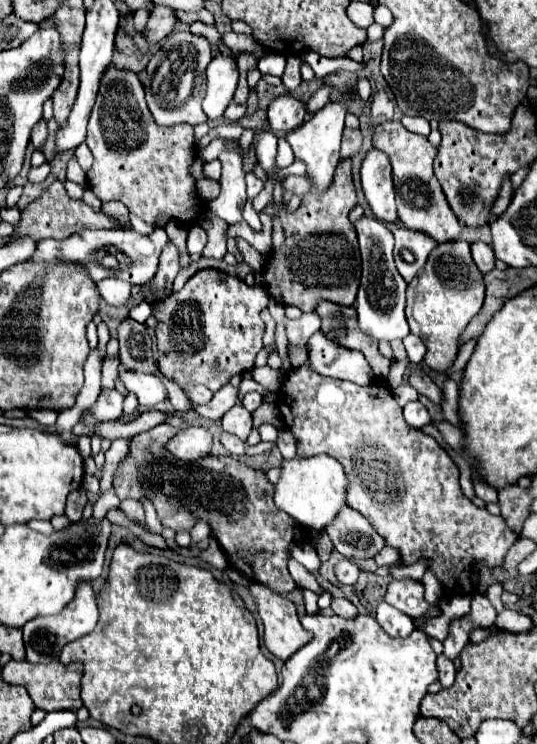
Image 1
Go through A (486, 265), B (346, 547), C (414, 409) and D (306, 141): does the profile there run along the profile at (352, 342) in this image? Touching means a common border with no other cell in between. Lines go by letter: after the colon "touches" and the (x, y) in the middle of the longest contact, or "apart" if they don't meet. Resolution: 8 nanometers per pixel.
A: apart
B: apart
C: apart
D: apart

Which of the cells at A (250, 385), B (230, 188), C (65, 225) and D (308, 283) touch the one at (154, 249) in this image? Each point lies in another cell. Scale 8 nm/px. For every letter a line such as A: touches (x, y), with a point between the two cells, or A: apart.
A: apart
B: apart
C: touches (80, 232)
D: apart

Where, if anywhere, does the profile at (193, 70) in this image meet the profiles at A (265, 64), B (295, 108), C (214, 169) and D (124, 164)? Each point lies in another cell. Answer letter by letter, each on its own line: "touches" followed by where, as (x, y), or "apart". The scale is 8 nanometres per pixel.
A: apart
B: apart
C: apart
D: touches (154, 118)

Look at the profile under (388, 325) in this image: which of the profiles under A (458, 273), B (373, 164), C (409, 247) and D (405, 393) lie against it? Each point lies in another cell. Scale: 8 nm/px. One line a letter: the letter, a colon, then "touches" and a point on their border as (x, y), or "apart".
A: touches (405, 307)
B: touches (381, 221)
C: touches (393, 257)
D: apart

